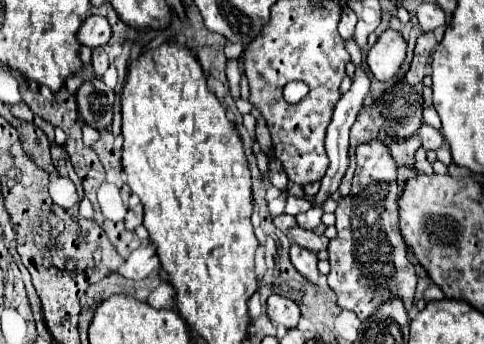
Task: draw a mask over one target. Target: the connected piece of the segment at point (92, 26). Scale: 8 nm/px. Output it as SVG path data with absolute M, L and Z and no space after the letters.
M89 16L83 26L79 28L79 34L77 34L77 40L79 44L83 46L89 46L89 48L99 48L99 46L105 46L111 38L111 26L107 22L105 16Z

